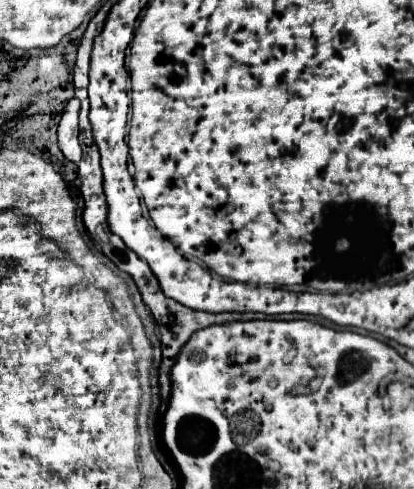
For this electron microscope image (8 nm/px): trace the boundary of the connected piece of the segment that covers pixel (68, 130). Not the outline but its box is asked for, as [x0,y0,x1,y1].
[59,97,81,163]

